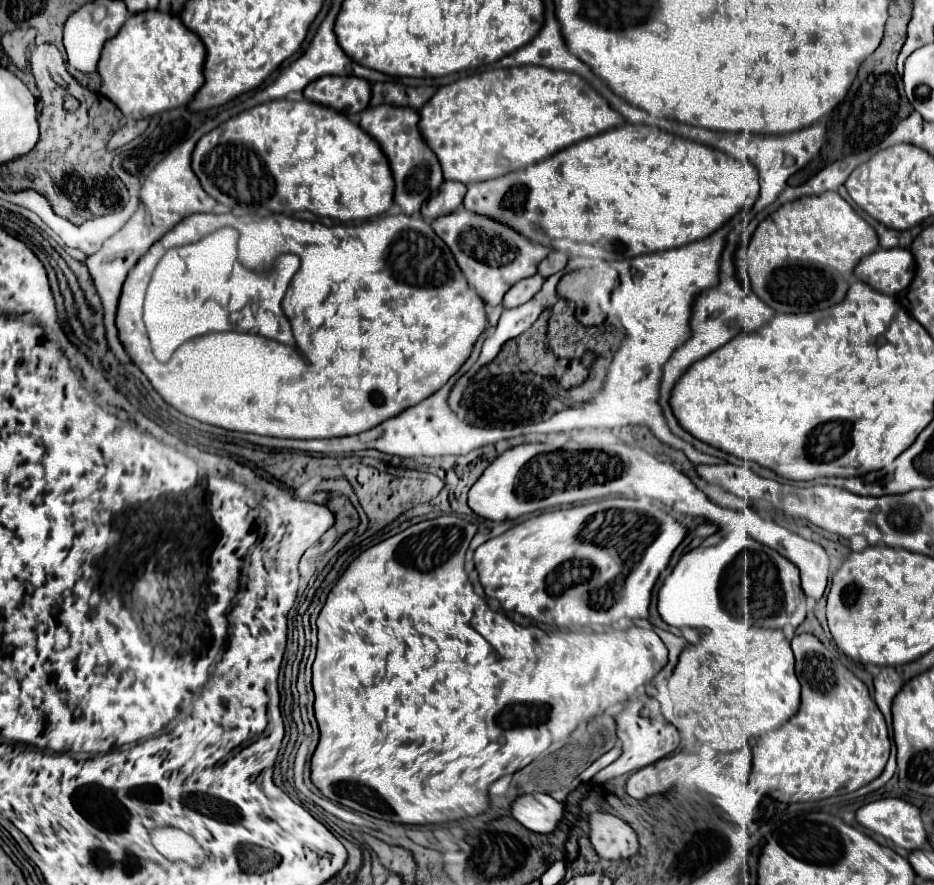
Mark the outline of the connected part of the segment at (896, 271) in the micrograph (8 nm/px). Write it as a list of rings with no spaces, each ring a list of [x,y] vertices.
[[[879,248],[877,252],[865,256],[853,272],[857,280],[889,296],[895,296],[901,290],[905,290],[913,280],[913,274],[915,260],[911,250],[907,248]]]

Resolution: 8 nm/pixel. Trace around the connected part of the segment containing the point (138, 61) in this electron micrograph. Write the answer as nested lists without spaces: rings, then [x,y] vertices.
[[[159,10],[139,12],[127,18],[115,38],[111,38],[99,60],[103,80],[101,94],[107,96],[127,118],[149,118],[153,114],[189,104],[203,80],[205,46],[201,38],[183,26],[179,16]]]

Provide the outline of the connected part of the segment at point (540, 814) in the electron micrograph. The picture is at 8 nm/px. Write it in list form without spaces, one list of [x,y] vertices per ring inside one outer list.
[[[525,794],[513,802],[513,818],[539,834],[555,832],[563,814],[565,802],[549,794]]]

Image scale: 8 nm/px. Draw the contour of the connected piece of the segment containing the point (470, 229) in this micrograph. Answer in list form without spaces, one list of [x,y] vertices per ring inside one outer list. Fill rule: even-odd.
[[[457,208],[453,214],[435,218],[431,226],[437,236],[443,238],[443,242],[451,248],[469,284],[491,306],[501,304],[505,292],[515,282],[537,274],[539,262],[551,252],[549,246],[529,242],[529,238],[517,234],[517,230],[509,230],[509,226],[501,226],[501,222],[493,222],[491,218],[481,218],[481,214],[469,214],[465,208]],[[487,250],[491,250],[491,256]]]

